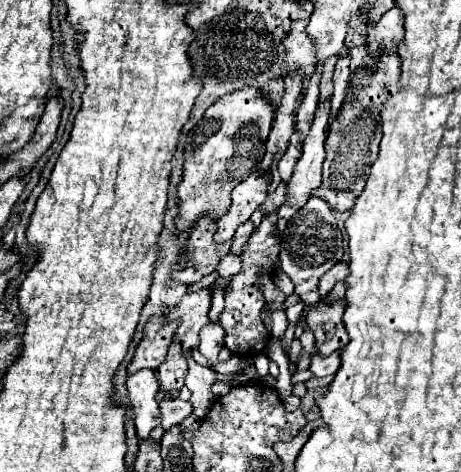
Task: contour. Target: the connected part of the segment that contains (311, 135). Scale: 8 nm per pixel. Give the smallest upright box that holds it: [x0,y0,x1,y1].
[278,102,330,232]

